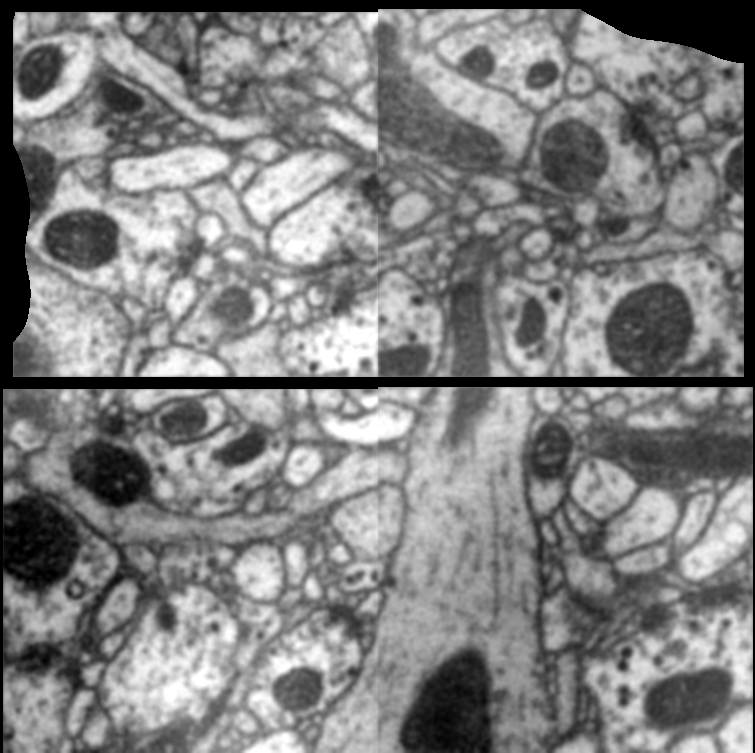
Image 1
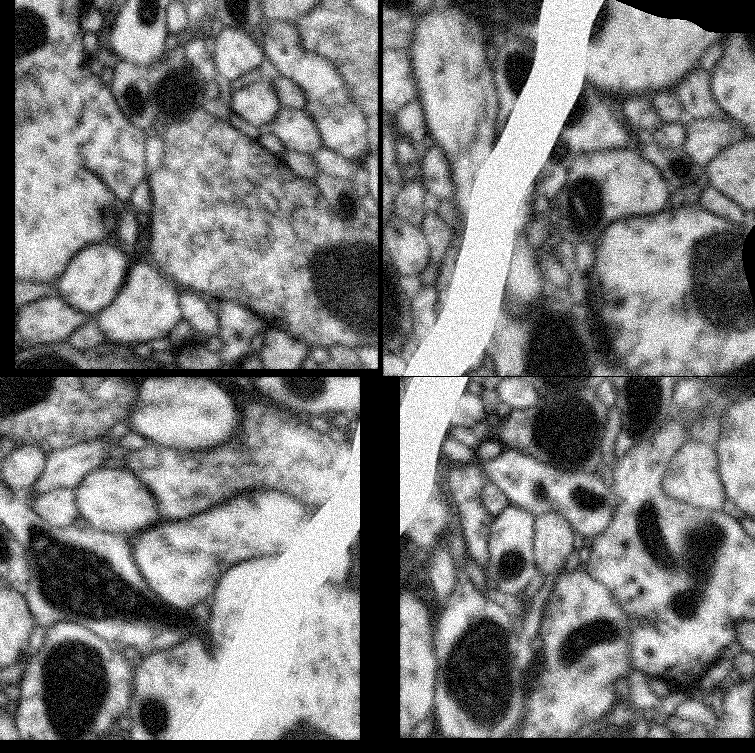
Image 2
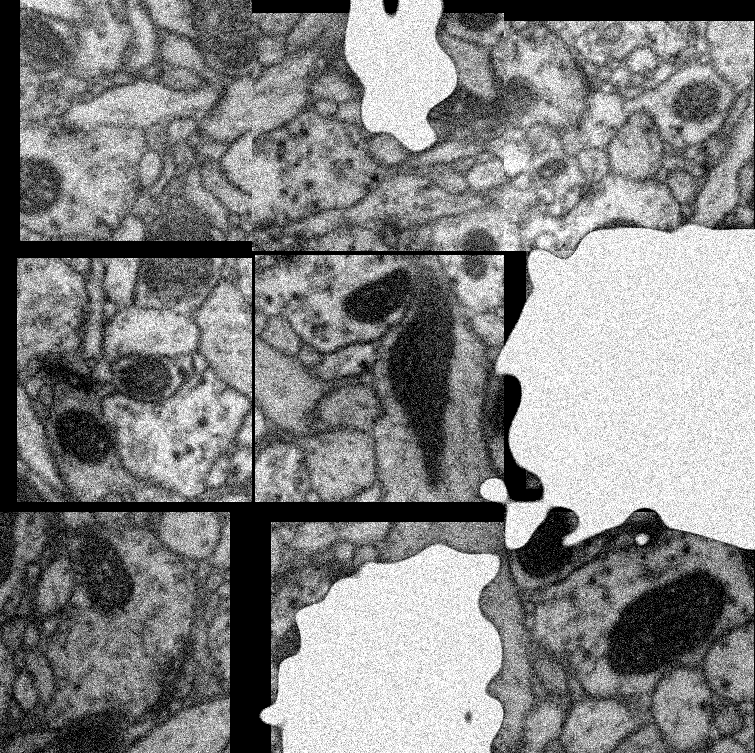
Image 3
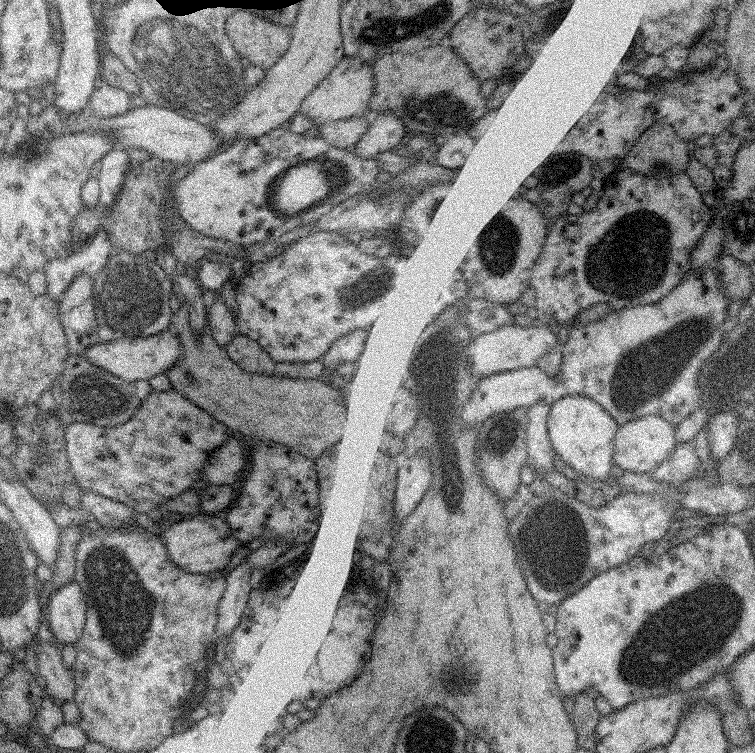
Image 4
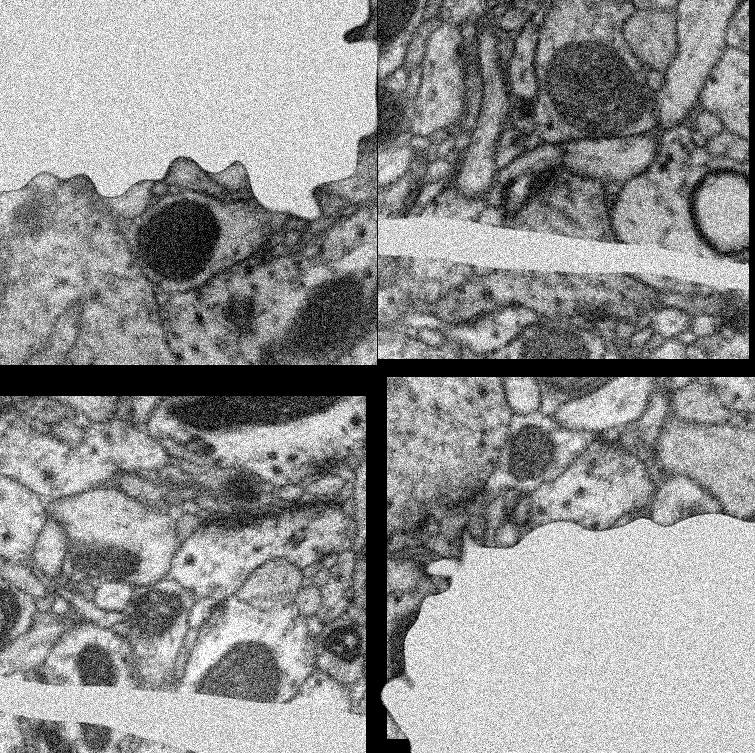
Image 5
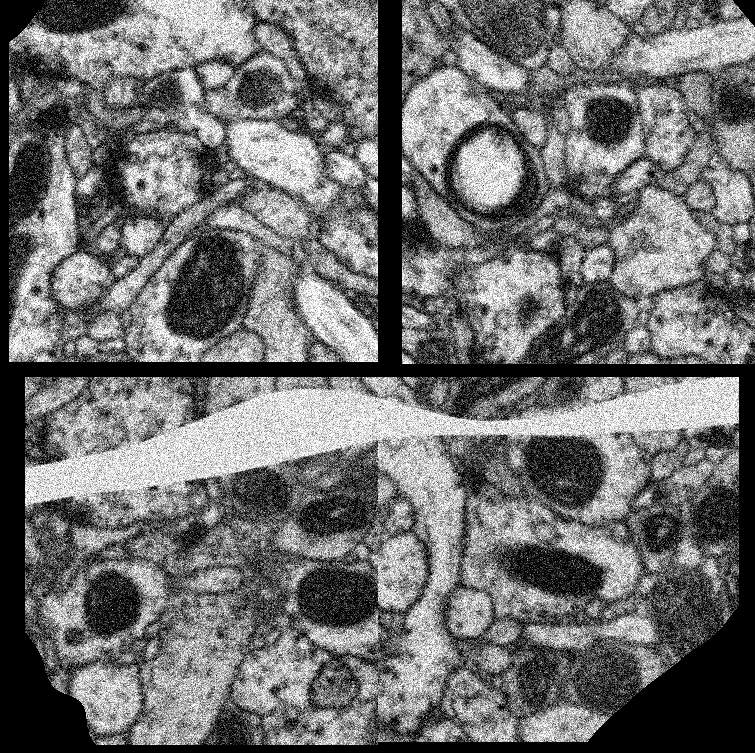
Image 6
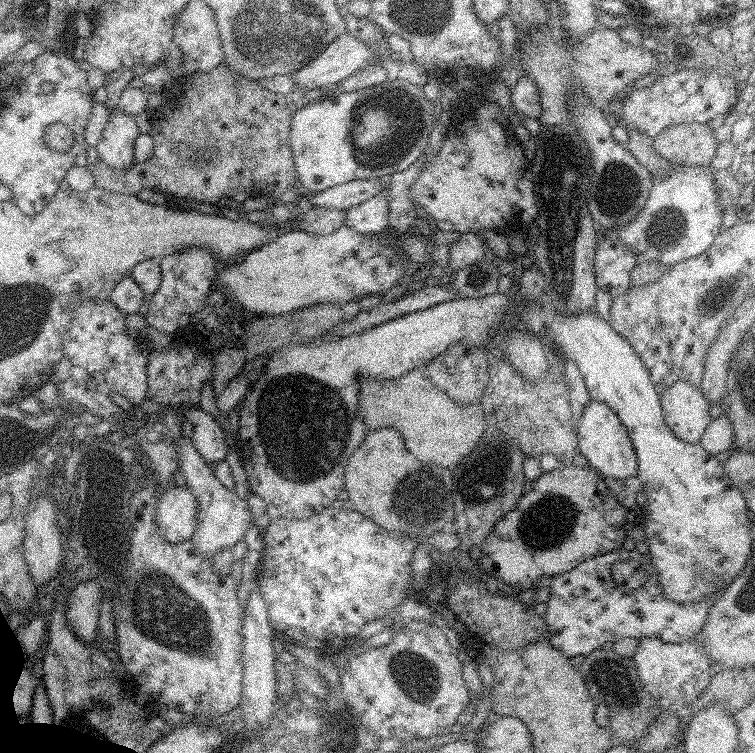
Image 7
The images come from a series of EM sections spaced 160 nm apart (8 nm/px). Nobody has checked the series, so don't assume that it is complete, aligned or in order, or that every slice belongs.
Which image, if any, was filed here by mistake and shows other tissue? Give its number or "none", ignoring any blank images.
2

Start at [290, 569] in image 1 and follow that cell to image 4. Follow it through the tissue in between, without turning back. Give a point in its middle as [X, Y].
[235, 602]

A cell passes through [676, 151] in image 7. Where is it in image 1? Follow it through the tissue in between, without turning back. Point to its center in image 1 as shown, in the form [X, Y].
[691, 196]

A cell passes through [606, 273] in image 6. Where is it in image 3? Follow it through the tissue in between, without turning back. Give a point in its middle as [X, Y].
[486, 177]

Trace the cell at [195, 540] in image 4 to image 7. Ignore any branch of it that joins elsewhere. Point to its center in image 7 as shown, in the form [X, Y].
[178, 515]

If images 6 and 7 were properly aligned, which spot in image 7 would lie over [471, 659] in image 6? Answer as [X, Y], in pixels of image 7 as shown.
[714, 448]

